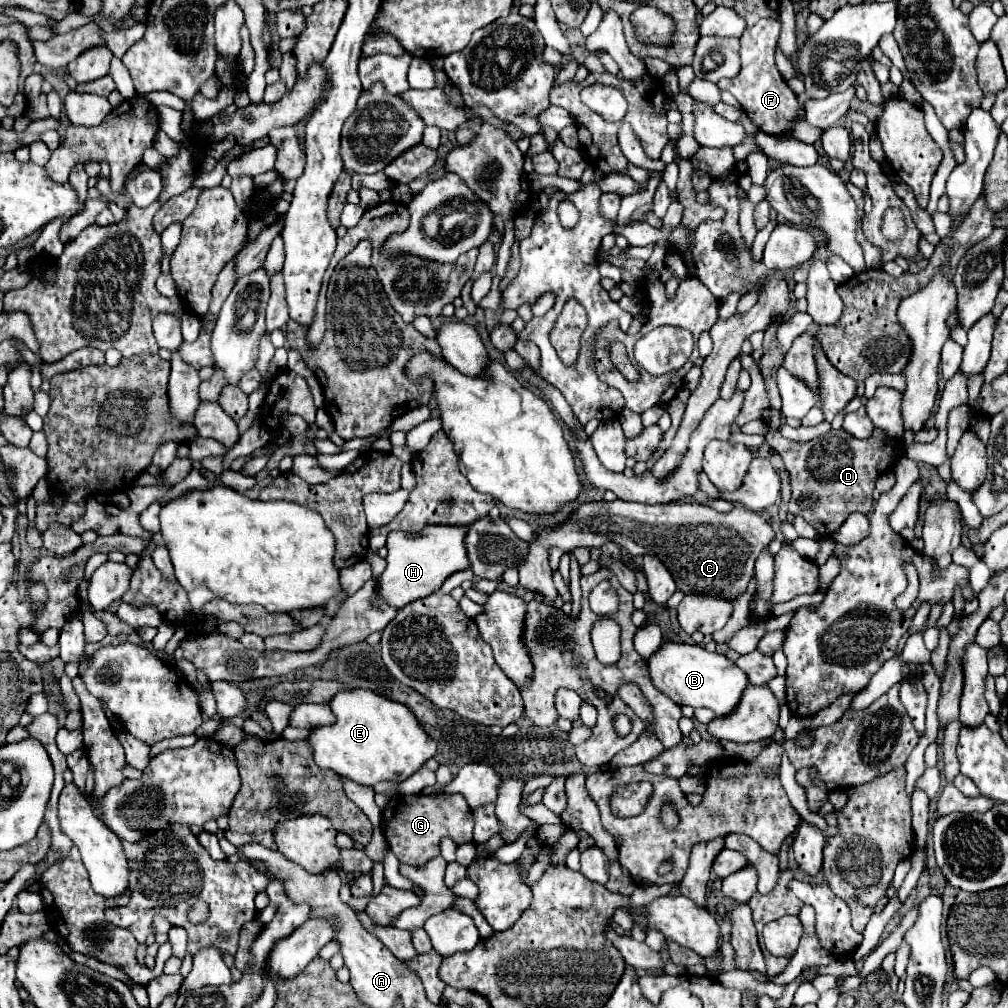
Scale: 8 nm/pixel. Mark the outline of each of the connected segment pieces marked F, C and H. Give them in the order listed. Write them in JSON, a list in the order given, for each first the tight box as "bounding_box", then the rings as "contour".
[{"bounding_box":[718,17,804,137],"contour":[[[764,17],[752,29],[746,29],[744,35],[740,37],[740,43],[742,43],[740,73],[732,79],[724,79],[718,83],[720,89],[730,91],[738,99],[744,113],[760,131],[776,137],[790,133],[794,125],[800,121],[800,117],[804,117],[804,107],[798,103],[798,95],[786,85],[774,61],[778,35],[780,35],[780,19],[774,19],[774,17],[770,19]]]},{"bounding_box":[518,501,774,601],"contour":[[[590,501],[590,503],[578,503],[578,509],[558,527],[542,529],[534,533],[534,541],[528,543],[528,553],[524,561],[518,565],[520,571],[520,585],[532,591],[542,593],[552,601],[558,591],[552,583],[552,569],[548,563],[548,551],[552,547],[572,551],[574,547],[602,547],[608,541],[614,541],[618,547],[624,547],[632,557],[652,555],[658,561],[662,561],[668,571],[672,573],[674,581],[678,583],[678,589],[682,593],[690,595],[710,595],[710,597],[724,597],[728,601],[734,601],[742,597],[748,589],[748,583],[754,577],[754,561],[760,555],[760,551],[774,539],[774,531],[764,521],[760,513],[748,511],[744,507],[734,507],[728,513],[718,513],[710,507],[698,505],[698,503],[678,503],[678,505],[644,505],[644,503],[632,503],[632,501]]]},{"bounding_box":[374,525,470,609],"contour":[[[428,525],[418,533],[404,531],[388,533],[386,569],[380,575],[380,585],[376,585],[374,599],[400,609],[408,601],[426,597],[436,589],[440,589],[440,585],[448,575],[470,567],[464,549],[464,535],[466,527],[448,527],[448,525]]]}]

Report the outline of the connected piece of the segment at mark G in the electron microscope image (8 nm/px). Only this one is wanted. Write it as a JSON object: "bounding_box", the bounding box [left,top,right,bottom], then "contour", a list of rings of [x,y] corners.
{"bounding_box":[382,793,472,867],"contour":[[[460,793],[448,795],[398,795],[392,797],[382,813],[382,831],[390,845],[390,849],[396,853],[400,863],[408,863],[414,867],[426,865],[432,857],[436,857],[438,843],[442,837],[452,837],[458,845],[472,841],[472,809],[468,809],[468,803]]]}

